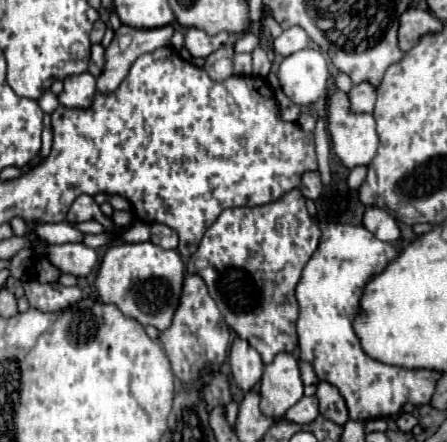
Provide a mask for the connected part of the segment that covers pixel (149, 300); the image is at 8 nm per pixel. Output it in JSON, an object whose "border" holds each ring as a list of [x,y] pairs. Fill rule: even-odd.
{"border":[[[151,241],[115,243],[107,249],[101,261],[95,285],[103,303],[113,303],[127,317],[137,319],[141,325],[153,325],[163,331],[171,325],[171,317],[179,305],[183,287],[183,261],[177,251],[163,249]]]}

